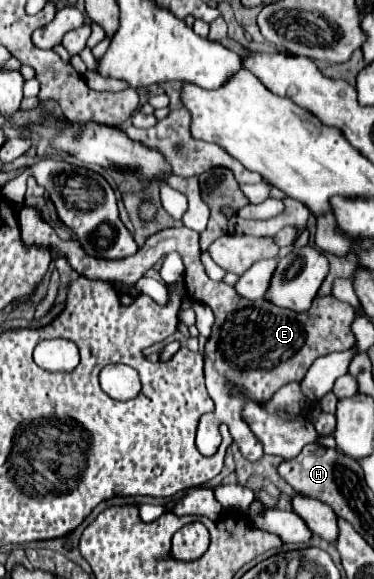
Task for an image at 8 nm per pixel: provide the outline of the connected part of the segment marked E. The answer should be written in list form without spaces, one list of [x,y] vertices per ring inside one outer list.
[[[21,205],[17,220],[20,225],[21,239],[27,247],[31,245],[41,245],[47,251],[55,251],[59,257],[65,257],[67,263],[73,267],[73,271],[77,271],[81,277],[85,279],[101,279],[101,281],[123,281],[125,287],[133,287],[133,283],[149,269],[149,265],[155,265],[161,257],[165,257],[167,251],[177,251],[183,259],[185,265],[185,287],[187,287],[187,295],[193,301],[201,301],[205,305],[209,305],[215,313],[215,323],[211,327],[211,335],[205,343],[205,381],[207,381],[207,391],[211,395],[211,399],[215,401],[215,415],[221,417],[223,423],[227,423],[233,441],[237,443],[241,455],[249,461],[257,461],[261,457],[261,441],[255,437],[255,433],[251,431],[251,427],[245,423],[241,411],[243,411],[243,397],[245,401],[253,401],[257,405],[265,405],[267,401],[273,399],[273,395],[287,383],[297,381],[301,383],[307,369],[311,367],[311,363],[327,353],[333,351],[345,351],[351,349],[355,345],[355,335],[351,331],[351,323],[357,317],[353,307],[349,303],[337,301],[335,297],[327,295],[327,297],[315,297],[309,313],[293,313],[289,309],[277,309],[275,305],[269,305],[265,299],[257,299],[257,301],[245,301],[243,297],[237,297],[237,293],[233,293],[233,287],[223,283],[223,281],[211,281],[201,265],[201,251],[199,251],[199,233],[187,229],[187,227],[179,227],[179,229],[163,229],[159,233],[155,233],[151,239],[147,239],[147,243],[131,257],[119,259],[119,261],[97,261],[93,257],[87,257],[87,253],[81,253],[81,247],[77,245],[77,241],[61,241],[53,229],[49,229],[49,223],[45,223],[39,217],[39,210],[35,207]]]

